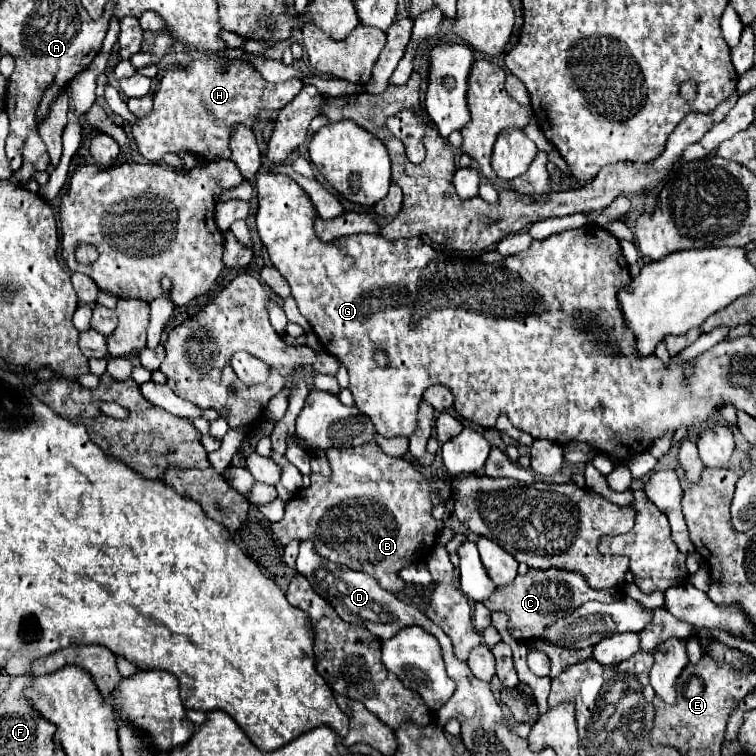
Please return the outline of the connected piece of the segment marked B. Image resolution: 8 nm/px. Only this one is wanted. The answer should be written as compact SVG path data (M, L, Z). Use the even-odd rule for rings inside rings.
M369 443L369 445L363 445L363 447L357 447L357 449L331 449L327 451L327 459L331 463L331 469L333 469L333 479L325 479L323 475L311 475L311 485L307 489L301 489L299 493L295 493L295 497L285 505L285 517L277 523L271 523L271 533L279 539L279 543L285 547L289 541L297 539L297 541L313 541L315 545L315 553L321 555L323 559L331 559L333 563L341 563L353 571L361 571L361 573L367 573L371 577L377 579L377 583L385 589L385 591L391 591L391 593L399 593L405 589L405 583L399 579L397 571L403 569L403 567L409 567L413 561L421 561L425 557L431 555L431 549L435 547L435 539L437 539L437 533L439 533L439 527L443 527L441 521L433 519L431 515L431 487L429 487L429 481L423 479L409 461L401 459L401 457L389 457L385 455L377 443Z

